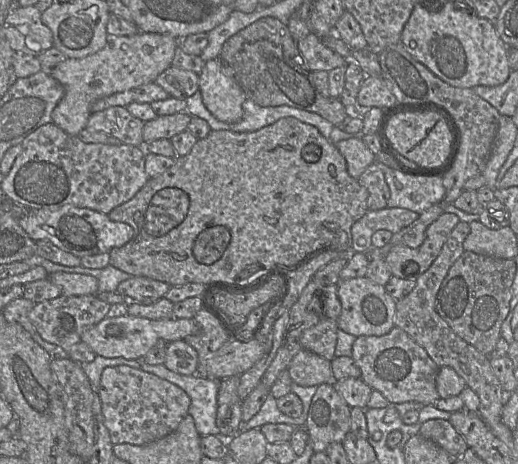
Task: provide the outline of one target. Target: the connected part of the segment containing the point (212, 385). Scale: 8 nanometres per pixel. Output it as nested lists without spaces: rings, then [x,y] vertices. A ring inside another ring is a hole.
[[[141,360],[141,369],[179,386],[190,397],[189,415],[194,419],[201,436],[219,435],[217,426],[217,398],[219,381],[199,374],[182,375],[171,371],[164,364],[152,365]]]

